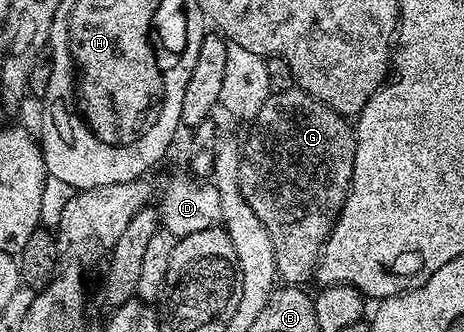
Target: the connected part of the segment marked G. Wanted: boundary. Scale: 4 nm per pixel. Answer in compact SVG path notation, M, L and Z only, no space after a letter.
M298 87L280 89L269 94L265 103L261 103L261 111L257 111L250 129L251 134L248 135L247 142L242 142L241 145L241 195L245 195L245 203L253 207L257 219L265 223L269 239L273 239L278 280L299 287L307 283L303 281L312 280L319 254L323 252L323 244L331 236L331 229L347 201L347 194L351 191L355 131L352 122L343 114L333 111Z

